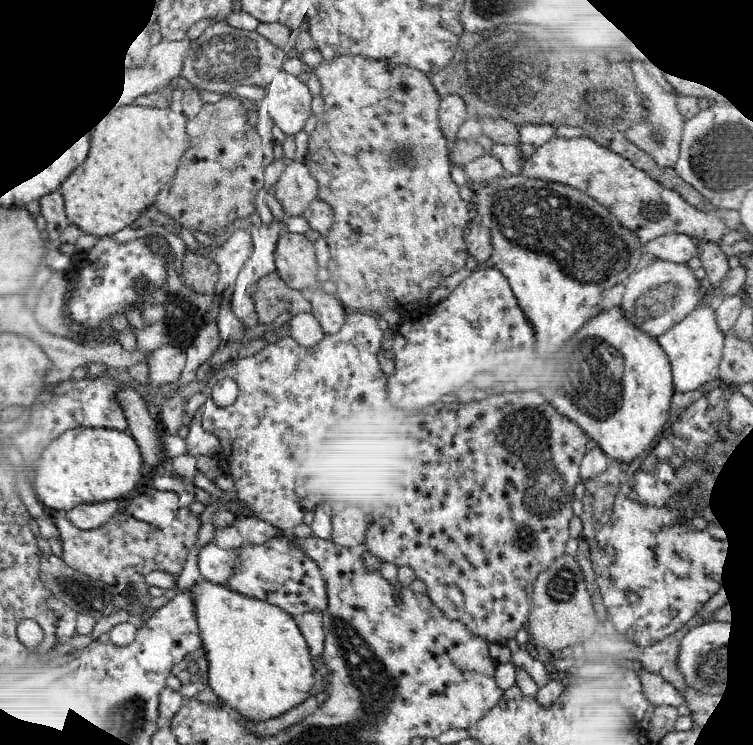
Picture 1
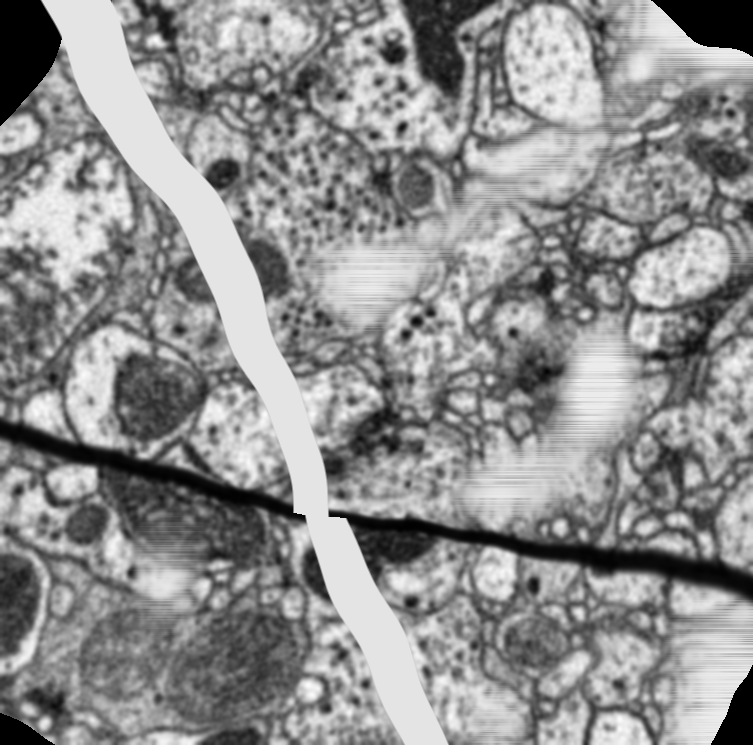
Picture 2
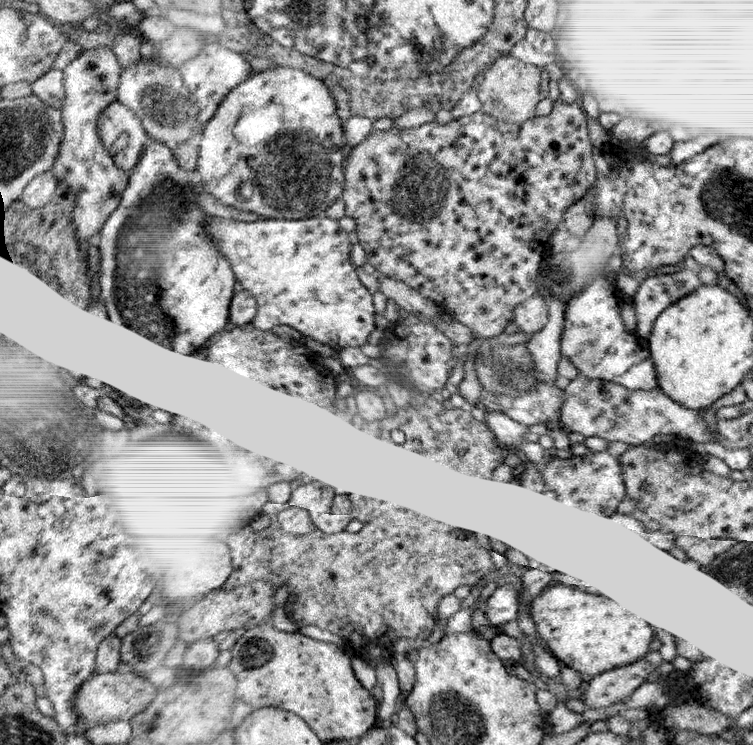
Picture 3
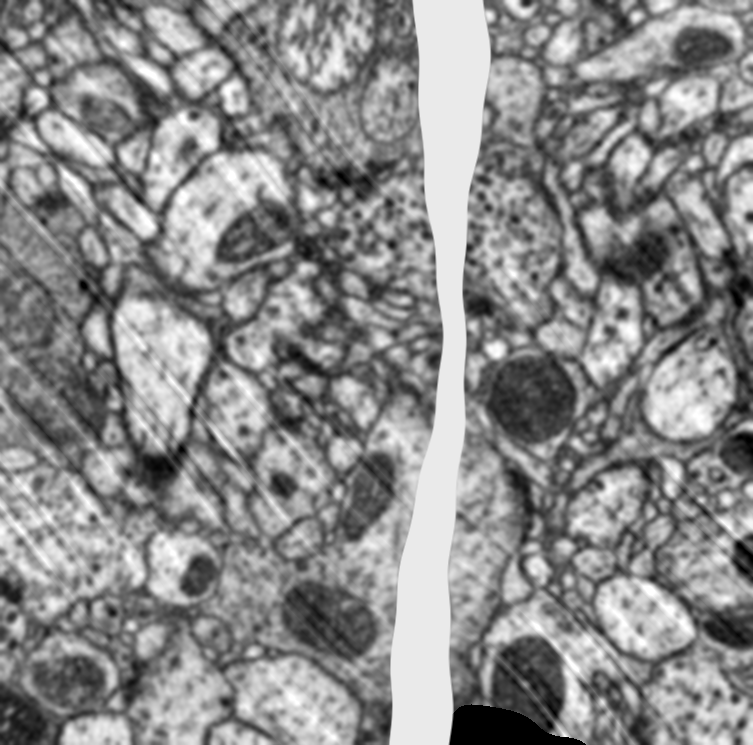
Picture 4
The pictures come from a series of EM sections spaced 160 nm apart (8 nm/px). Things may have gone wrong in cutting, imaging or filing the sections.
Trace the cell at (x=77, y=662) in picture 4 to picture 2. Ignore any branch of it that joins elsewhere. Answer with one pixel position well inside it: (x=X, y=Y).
(x=565, y=676)

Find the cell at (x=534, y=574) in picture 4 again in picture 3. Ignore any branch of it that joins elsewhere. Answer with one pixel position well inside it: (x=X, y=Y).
(x=502, y=607)

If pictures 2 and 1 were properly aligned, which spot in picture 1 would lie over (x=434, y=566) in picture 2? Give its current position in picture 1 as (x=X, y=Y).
(x=356, y=105)

